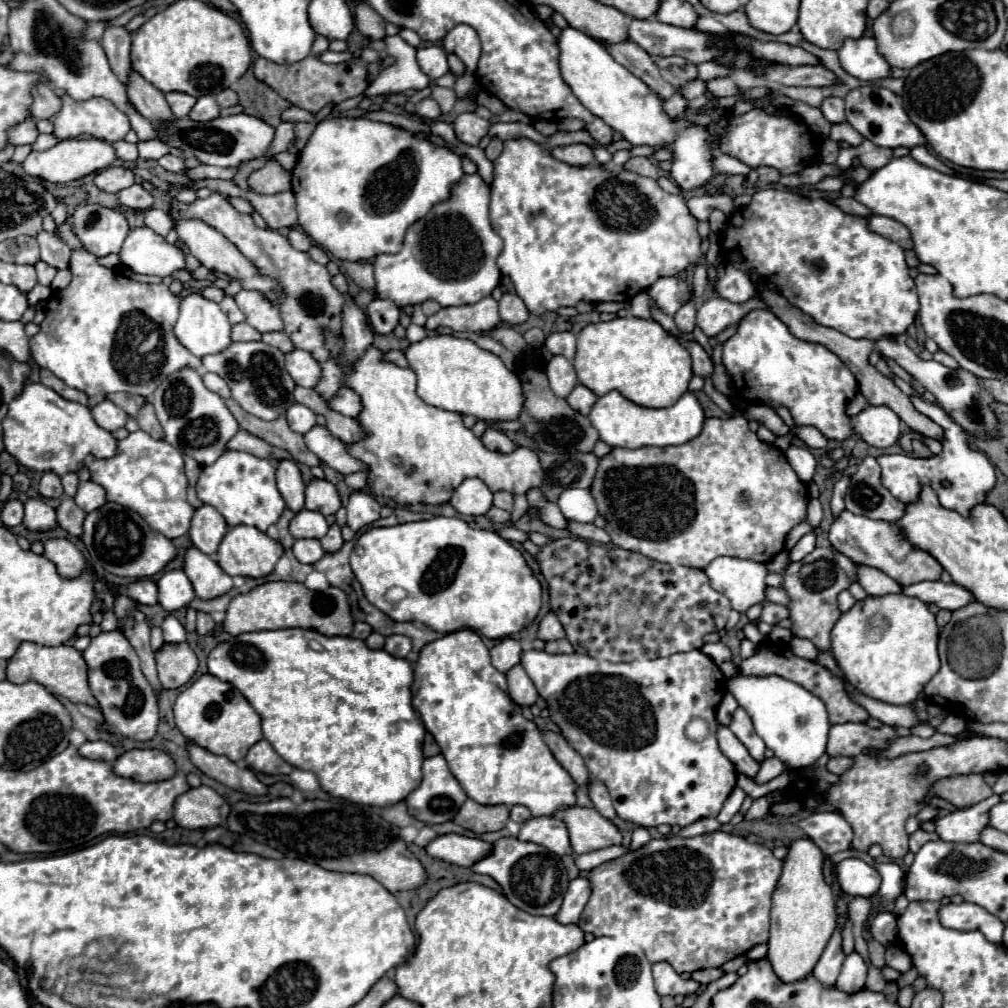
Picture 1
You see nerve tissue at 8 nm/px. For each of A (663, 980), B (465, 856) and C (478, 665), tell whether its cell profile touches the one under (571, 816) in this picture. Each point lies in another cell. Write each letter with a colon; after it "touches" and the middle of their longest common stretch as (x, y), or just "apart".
A: apart
B: apart
C: touches (565, 806)

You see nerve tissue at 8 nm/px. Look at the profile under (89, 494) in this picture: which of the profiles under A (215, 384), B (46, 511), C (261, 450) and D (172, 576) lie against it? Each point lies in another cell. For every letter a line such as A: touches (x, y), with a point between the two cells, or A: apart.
A: apart
B: apart
C: apart
D: apart

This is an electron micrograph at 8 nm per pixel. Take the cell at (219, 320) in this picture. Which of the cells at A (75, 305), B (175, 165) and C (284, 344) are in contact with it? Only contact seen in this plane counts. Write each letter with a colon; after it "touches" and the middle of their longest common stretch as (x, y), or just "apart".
A: touches (178, 339)
B: apart
C: apart

